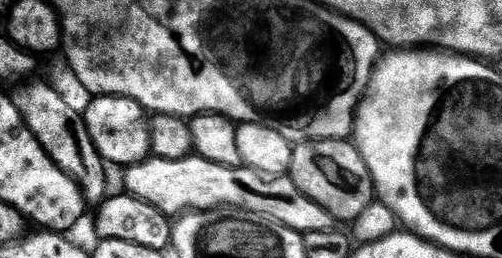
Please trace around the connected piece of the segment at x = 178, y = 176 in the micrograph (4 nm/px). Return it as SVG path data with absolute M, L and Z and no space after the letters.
M150 156L145 161L128 167L124 174L124 189L128 193L170 216L180 216L186 212L236 208L264 214L271 220L282 222L287 228L298 230L302 236L310 234L313 230L331 230L335 226L334 218L326 210L319 208L319 204L315 204L311 196L303 196L303 192L299 192L292 178L283 174L271 176L244 164L227 168L223 164L211 164L211 160L203 160L196 156L183 160L163 160Z

